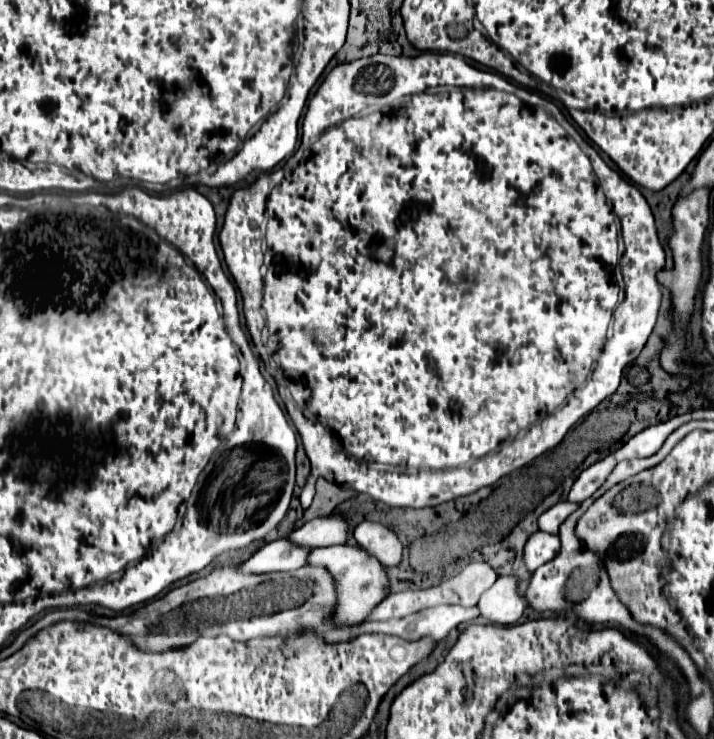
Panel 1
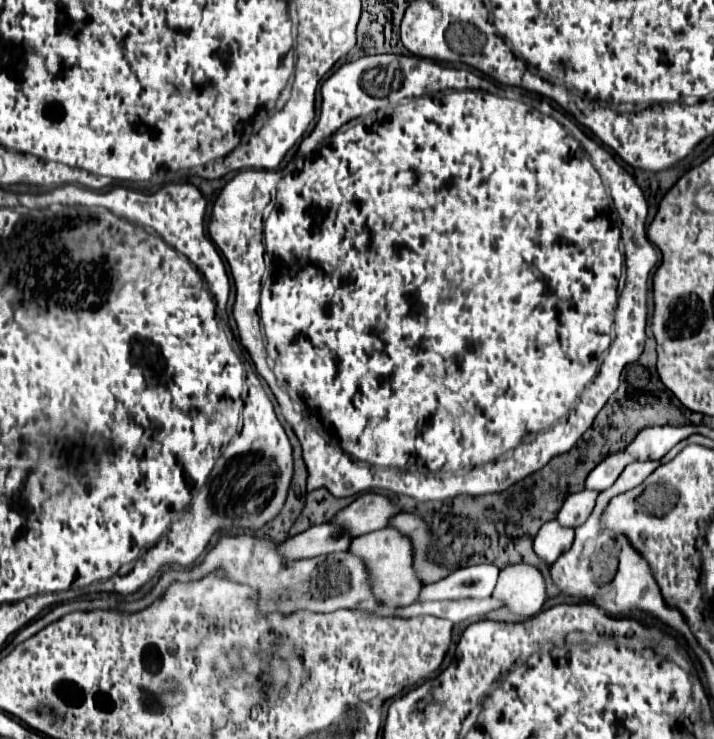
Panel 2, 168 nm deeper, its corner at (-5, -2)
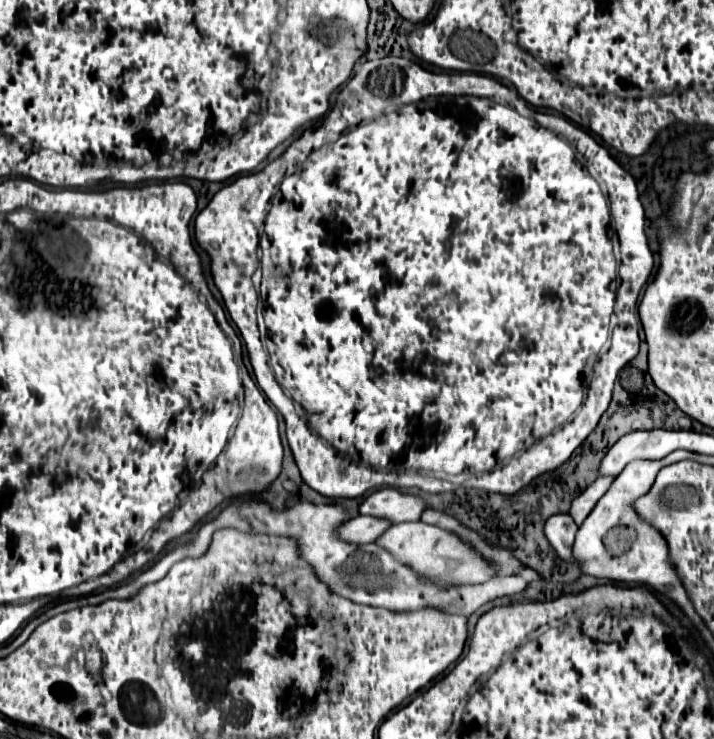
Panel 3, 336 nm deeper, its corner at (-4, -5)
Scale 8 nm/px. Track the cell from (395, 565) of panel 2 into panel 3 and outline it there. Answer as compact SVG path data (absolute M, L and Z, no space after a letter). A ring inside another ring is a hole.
M403 522L393 524L379 540L379 546L389 550L399 562L413 566L419 574L429 576L437 586L451 586L451 584L479 584L493 578L497 572L495 564L483 558L473 550L471 544L463 542L455 532L441 530L437 526L417 522Z

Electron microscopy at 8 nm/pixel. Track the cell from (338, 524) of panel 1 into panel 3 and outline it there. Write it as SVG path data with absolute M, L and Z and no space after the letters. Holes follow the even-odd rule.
M381 488L367 496L367 500L359 506L359 514L387 518L393 524L399 524L419 520L425 508L427 504L421 496L403 494L395 488Z

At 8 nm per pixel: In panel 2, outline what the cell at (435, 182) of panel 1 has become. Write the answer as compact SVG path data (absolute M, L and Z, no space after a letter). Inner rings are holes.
M372 55L372 57L360 57L360 59L356 59L356 61L352 61L352 63L344 63L344 65L342 65L342 67L340 67L340 69L338 69L338 71L336 71L336 73L334 73L334 75L330 75L330 77L328 77L328 79L326 79L326 81L324 81L324 82L323 82L323 83L322 83L322 86L321 86L321 94L322 94L322 105L321 105L321 112L320 112L320 116L319 116L319 117L318 117L318 125L316 125L316 127L314 127L314 131L312 131L312 133L310 133L310 135L308 135L308 137L306 137L306 139L304 139L304 141L302 141L302 143L300 143L300 147L298 147L298 153L296 153L296 157L294 157L294 167L290 167L290 171L288 171L288 175L284 175L284 179L282 179L282 175L280 175L280 179L272 179L272 171L256 171L256 169L248 169L248 171L241 171L241 172L239 172L239 173L238 173L238 175L236 175L236 177L234 177L234 179L232 179L232 181L230 181L230 183L228 183L228 185L226 185L226 187L224 187L224 189L222 189L222 193L220 193L220 195L218 195L218 199L216 199L216 203L214 203L214 209L212 209L212 221L210 221L210 237L212 237L212 241L214 241L214 243L216 243L216 245L218 245L218 249L220 249L220 251L222 251L222 255L224 255L224 257L226 257L226 261L228 261L228 265L230 265L230 273L232 273L232 277L234 277L234 283L236 283L236 303L234 303L234 319L236 319L236 325L238 325L238 333L240 333L240 341L242 341L242 345L244 345L244 347L246 347L246 349L248 349L248 353L250 353L250 355L252 355L252 361L254 361L254 365L256 365L256 371L258 371L258 373L260 373L260 375L262 375L262 377L264 377L264 379L266 379L266 381L268 381L268 385L270 385L270 389L272 389L272 391L274 391L274 395L276 395L276 399L278 399L278 403L280 403L280 407L282 407L282 413L284 413L284 417L286 417L286 421L288 421L288 423L290 423L290 425L292 425L292 427L294 427L294 433L296 433L296 435L298 435L298 439L300 439L300 445L302 445L302 453L304 453L304 461L306 461L306 467L308 467L308 473L310 473L310 477L308 477L308 491L314 491L314 489L320 489L320 487L326 487L326 489L328 489L328 491L330 491L330 493L332 493L332 495L334 495L334 497L350 497L350 495L356 495L356 493L366 493L366 491L376 491L376 489L384 489L384 491L390 491L390 493L394 493L394 495L408 495L408 497L414 497L414 499L416 499L416 501L422 501L422 503L426 503L426 501L446 501L446 499L454 499L454 497L458 497L458 495L486 495L486 493L496 493L496 491L504 491L504 489L508 489L508 487L510 487L510 485L514 485L514 483L516 483L516 481L520 481L520 479L524 479L524 477L526 477L526 475L530 475L530 473L534 473L534 471L538 471L538 469L542 469L542 467L544 467L544 465L546 465L546 463L548 463L548 461L550 461L550 459L552 459L552 457L556 457L556 455L562 455L562 453L566 453L566 451L570 451L570 449L572 449L572 447L574 447L574 445L576 445L576 441L578 441L578 439L580 439L580 437L582 437L582 433L584 433L584 431L586 431L586 429L588 429L588 427L590 427L590 425L592 425L592 421L594 421L594 417L596 417L596 415L598 415L598 411L600 411L600 409L602 409L602 407L604 407L604 405L606 405L606 401L608 401L608 397L610 397L610 395L612 395L612 393L614 393L614 391L616 391L616 389L618 389L618 385L620 385L620 375L622 375L622 369L624 369L624 367L626 367L626 365L628 365L628 363L634 363L634 361L638 361L638 357L640 357L640 355L642 355L642 351L644 351L644 343L646 343L646 321L648 321L648 279L650 279L650 273L652 273L652 269L654 269L654 267L656 267L656 265L658 265L658 253L656 253L656 249L654 249L654 245L652 245L652 243L650 243L650 239L648 239L648 233L646 233L646 219L648 219L648 205L646 205L646 199L644 199L644 193L642 193L642 189L640 189L640 187L638 187L638 185L636 185L636 183L634 183L634 179L632 179L632 175L630 175L630 173L628 173L628 171L626 171L626 169L622 169L622 167L620 167L620 165L618 165L618 163L616 163L616 161L614 161L614 157L612 157L612 155L610 155L610 153L608 153L608 151L606 151L606 149L604 149L604 147L602 147L602 145L601 145L601 144L600 144L600 143L598 143L598 142L597 142L597 141L596 141L596 140L595 140L595 139L594 139L594 138L592 138L592 137L590 137L590 136L588 136L588 135L587 135L587 134L585 134L585 133L584 133L584 132L583 132L583 130L582 130L582 129L581 129L581 128L580 128L580 126L579 126L579 125L578 125L578 124L576 124L576 123L575 123L575 122L574 122L574 121L572 121L572 120L570 120L570 119L569 119L569 118L567 118L567 116L566 116L566 115L564 115L564 114L563 114L563 113L561 113L561 119L559 119L559 118L555 118L555 117L553 117L553 116L551 116L551 115L544 115L544 113L542 113L542 111L538 111L538 109L536 109L536 107L534 107L534 105L528 105L528 103L527 103L527 102L524 102L524 99L521 99L521 100L520 100L520 101L516 101L516 99L512 99L512 90L514 90L514 87L510 87L510 86L505 86L505 87L502 87L502 88L501 88L501 89L502 89L502 90L498 90L498 93L497 93L497 90L496 90L496 89L492 89L492 87L494 87L494 83L492 83L492 81L488 81L488 79L484 79L484 77L482 77L482 76L481 76L481 75L479 75L479 74L478 74L478 73L476 73L476 72L473 72L473 71L472 71L472 70L470 70L470 69L465 69L465 68L459 68L459 69L456 69L456 67L452 67L452 66L448 66L448 65L440 65L440 63L434 63L434 61L432 61L432 59L424 59L424 57L414 57L414 55ZM504 88L505 88L505 90L504 90ZM492 91L493 91L493 92L492 92ZM388 99L394 99L394 101L390 101L390 105L384 105L384 103L386 103L386 101L388 101ZM382 105L384 105L384 107L382 107ZM368 115L374 115L374 119L370 119L370 117L368 117ZM356 117L366 117L366 119L364 119L364 121L360 121L360 123L356 123L356 125L354 125L354 127L348 127L348 129L346 129L346 131L338 131L338 129L340 129L340 127L342 127L342 125L346 125L346 123L350 123L350 121L352 121L352 119L356 119ZM600 175L602 175L602 179L604 179L604 181L608 181L608 185L610 185L610 193L612 193L612 197L609 197L609 203L608 203L608 195L606 195L606 189L604 189L604 185L602 185L602 179L600 179ZM276 183L278 183L278 193L276 193ZM275 199L276 199L276 203L274 203L274 209L272 209L272 213L270 213L270 217L268 217L268 219L266 219L266 221L264 221L264 223L263 223L263 211L264 211L264 207L266 207L266 206L267 206L267 205L268 205L268 204L269 204L269 203L270 203L270 202L273 202L273 201L274 201L274 200L275 200ZM612 199L614 199L614 203L612 203ZM614 205L618 205L618 212L617 212L617 211L616 211L616 208L615 208L615 207L614 207ZM611 206L612 206L612 207L613 207L613 209L614 209L614 212L615 212L615 214L614 214L614 215L615 215L615 217L616 217L616 218L615 218L615 220L614 220L614 217L612 217L612 218L610 218L610 214L613 214L613 213L614 213L614 212L612 212L612 211L611 211L611 209L610 209L610 207L611 207ZM619 213L620 213L620 216L619 216ZM618 216L619 216L619 218L620 218L620 219L622 219L622 243L624 243L624 251L623 251L623 248L622 248L622 243L621 243L621 238L620 238L620 236L621 236L621 229L620 229L620 228L619 228L619 227L618 227L618 226L617 226L617 225L616 225L616 223L617 223L617 219L618 219ZM263 227L264 227L264 244L263 244ZM616 227L617 227L617 228L619 228L619 230L620 230L620 235L618 235L618 233L616 233ZM264 245L266 245L266 253L268 253L268 257L270 257L270 259L272 259L272 273L270 273L270 277L268 277L268 279L266 279L266 283L263 283L263 279L264 279L264 278L263 278L263 276L264 276L264 275L265 275L265 270L266 270L266 267L265 267L265 263L264 263ZM625 257L626 257L626 268L625 268ZM622 267L623 267L623 270L622 270ZM625 281L626 281L626 285L625 285ZM618 287L624 287L624 291L623 291L623 290L621 290L621 291L619 291L619 290L618 290ZM621 292L622 292L622 293L621 293ZM616 303L618 303L618 307L616 307ZM258 314L259 314L259 317L260 317L260 319L258 319ZM258 321L260 321L260 323L258 323ZM260 324L261 324L261 331L260 331ZM594 325L596 325L596 327L594 327ZM612 325L613 325L613 326L612 326ZM615 329L616 329L616 332L615 332ZM262 333L263 333L263 339L262 339ZM342 337L344 337L344 339L342 339ZM615 337L616 337L616 339L615 339ZM613 341L614 341L614 343L613 343ZM264 345L265 345L265 347L264 347ZM266 352L267 352L267 353L266 353ZM596 375L597 375L597 376L596 376ZM290 395L292 395L292 397L290 397ZM298 411L300 411L300 413L298 413ZM312 417L314 417L314 420L310 420L310 419L311 419L311 418L312 418ZM504 453L510 453L510 457L508 457L508 459L504 459L504 457L502 457L502 455L504 455ZM370 465L374 465L374 467L370 467ZM482 465L490 465L490 467L482 467ZM456 471L458 471L458 475L452 475L452 473L456 473ZM460 473L462 473L462 475L460 475Z

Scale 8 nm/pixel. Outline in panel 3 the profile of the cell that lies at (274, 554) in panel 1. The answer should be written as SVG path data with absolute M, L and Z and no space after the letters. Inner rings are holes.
M357 516L347 520L339 530L339 538L351 542L351 544L367 544L367 542L375 542L387 528L391 526L391 522L387 522L385 518L369 518L369 516Z

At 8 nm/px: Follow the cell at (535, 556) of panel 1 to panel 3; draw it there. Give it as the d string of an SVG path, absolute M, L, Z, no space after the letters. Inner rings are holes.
M555 514L547 520L545 526L547 540L557 550L559 558L565 562L573 562L573 540L577 534L577 524L569 514Z

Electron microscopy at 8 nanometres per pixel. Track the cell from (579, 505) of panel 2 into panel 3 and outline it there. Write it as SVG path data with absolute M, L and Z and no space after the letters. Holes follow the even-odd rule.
M599 476L591 486L587 486L587 488L573 500L569 514L573 516L573 520L575 520L577 526L581 526L583 520L591 514L591 510L595 508L595 504L599 502L599 498L609 490L609 486L611 486L613 480L615 480L613 476Z

